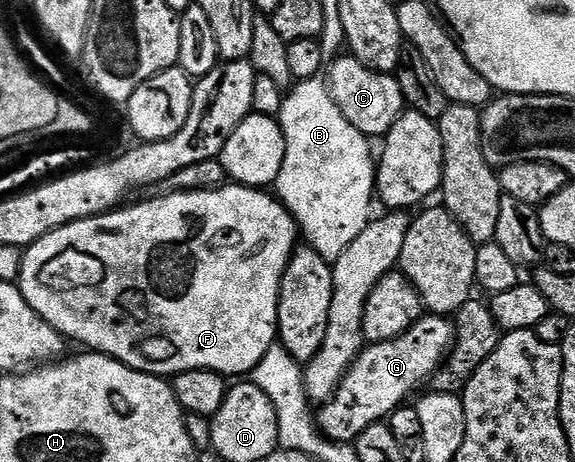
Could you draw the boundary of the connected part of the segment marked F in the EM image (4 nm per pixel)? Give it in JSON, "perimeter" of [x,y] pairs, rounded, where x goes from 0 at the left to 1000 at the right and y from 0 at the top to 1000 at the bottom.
{"perimeter":[[[395,394],[377,407],[346,407],[339,416],[297,411],[292,418],[292,424],[277,424],[271,433],[249,433],[230,450],[209,448],[205,455],[183,459],[176,468],[157,468],[151,476],[136,476],[78,506],[40,545],[40,574],[33,587],[40,643],[50,654],[68,649],[66,665],[82,667],[85,699],[90,710],[103,712],[104,727],[118,738],[132,736],[134,742],[146,745],[146,755],[209,779],[217,792],[240,805],[257,805],[263,814],[285,818],[303,818],[308,807],[329,801],[363,801],[390,818],[416,818],[421,816],[416,814],[421,805],[442,807],[454,775],[482,736],[482,719],[475,708],[478,662],[485,645],[492,587],[517,537],[517,487],[504,459],[477,422],[463,424],[463,413],[428,407],[424,398]]]}

